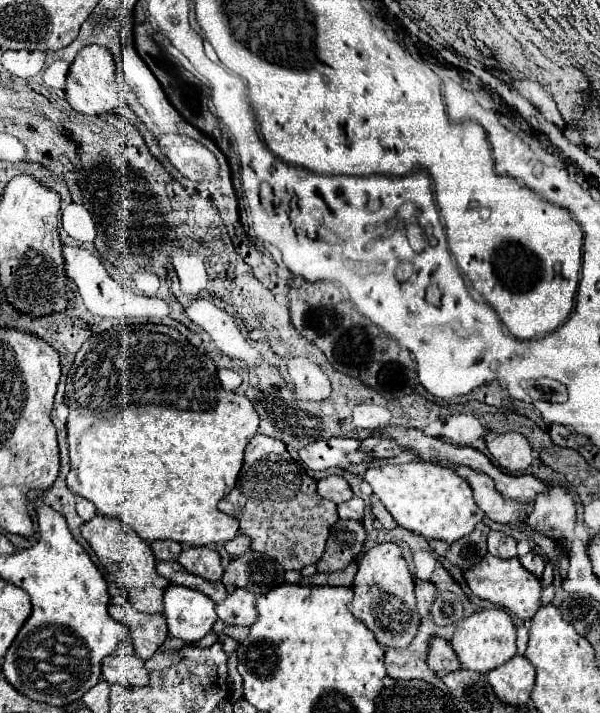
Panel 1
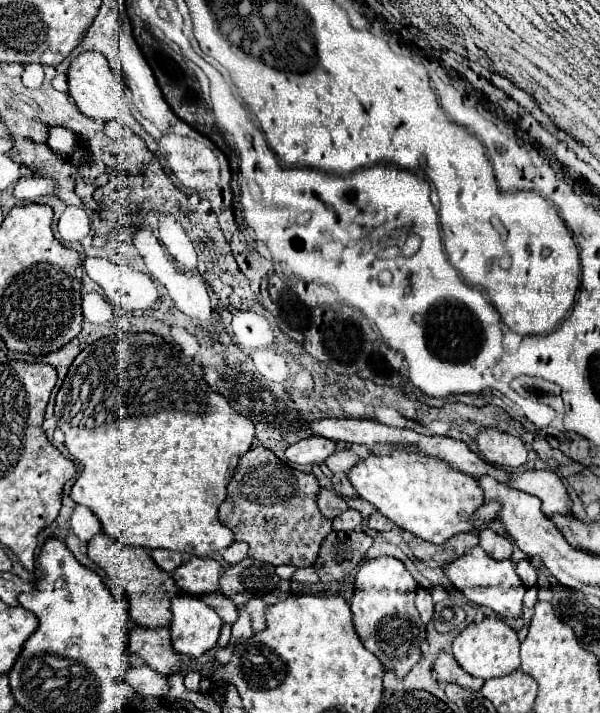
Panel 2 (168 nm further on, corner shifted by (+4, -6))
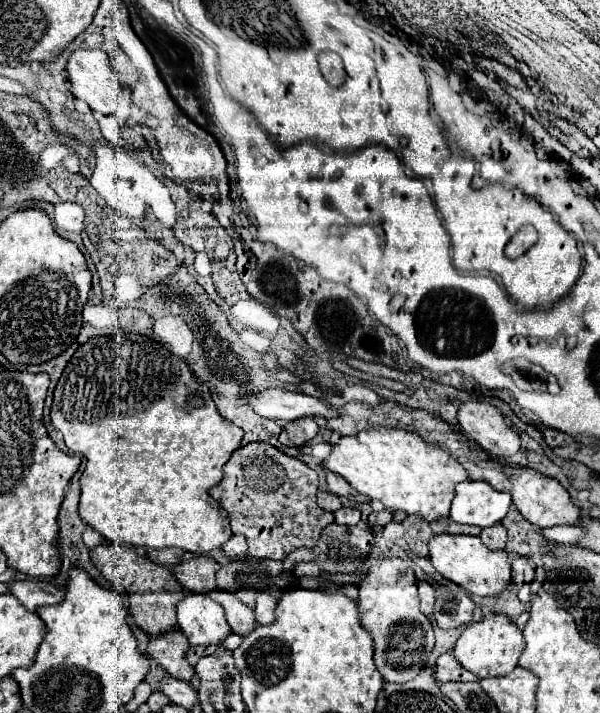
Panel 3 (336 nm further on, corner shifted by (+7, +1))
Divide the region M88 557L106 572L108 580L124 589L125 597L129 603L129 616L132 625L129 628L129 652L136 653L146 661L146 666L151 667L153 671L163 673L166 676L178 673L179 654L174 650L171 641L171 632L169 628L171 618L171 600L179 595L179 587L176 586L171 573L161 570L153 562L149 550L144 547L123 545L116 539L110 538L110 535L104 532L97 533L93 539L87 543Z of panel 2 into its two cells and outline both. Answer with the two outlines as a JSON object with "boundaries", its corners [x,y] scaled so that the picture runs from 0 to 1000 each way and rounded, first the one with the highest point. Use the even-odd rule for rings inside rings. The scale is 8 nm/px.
{"boundaries":[[[[173,746],[162,748],[145,762],[147,781],[177,802],[180,813],[207,826],[215,846],[220,875],[263,881],[282,878],[285,842],[298,835],[285,804],[268,799],[240,767],[205,764]]],[[[220,875],[215,914],[243,927],[243,934],[277,948],[297,944],[298,917],[290,912],[282,878],[250,881]]]]}

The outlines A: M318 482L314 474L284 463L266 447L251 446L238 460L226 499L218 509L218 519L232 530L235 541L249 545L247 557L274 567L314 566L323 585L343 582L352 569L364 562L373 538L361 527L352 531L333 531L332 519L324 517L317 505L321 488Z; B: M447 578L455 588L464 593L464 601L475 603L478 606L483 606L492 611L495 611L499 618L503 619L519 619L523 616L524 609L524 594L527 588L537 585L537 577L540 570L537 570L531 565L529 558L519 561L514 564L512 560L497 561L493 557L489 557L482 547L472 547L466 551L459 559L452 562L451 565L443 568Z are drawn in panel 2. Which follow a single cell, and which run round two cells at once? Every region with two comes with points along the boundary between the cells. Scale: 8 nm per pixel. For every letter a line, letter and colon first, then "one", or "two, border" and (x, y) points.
A: two, border (332, 529), (321, 541), (318, 554), (313, 562), (314, 565)
B: two, border (515, 564), (517, 576), (527, 587)

